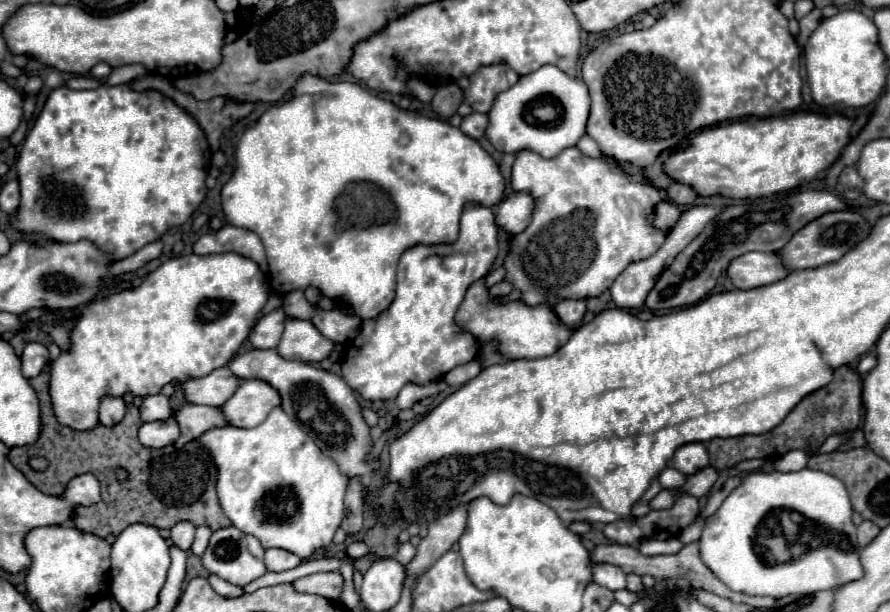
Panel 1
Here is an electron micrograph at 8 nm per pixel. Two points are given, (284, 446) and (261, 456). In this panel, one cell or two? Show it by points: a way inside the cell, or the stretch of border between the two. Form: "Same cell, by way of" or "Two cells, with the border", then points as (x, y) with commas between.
Same cell, by way of (274, 455)

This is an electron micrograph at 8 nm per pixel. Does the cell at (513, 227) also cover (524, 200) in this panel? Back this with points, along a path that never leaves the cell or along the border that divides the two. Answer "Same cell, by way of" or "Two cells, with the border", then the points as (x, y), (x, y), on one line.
Same cell, by way of (510, 218)

